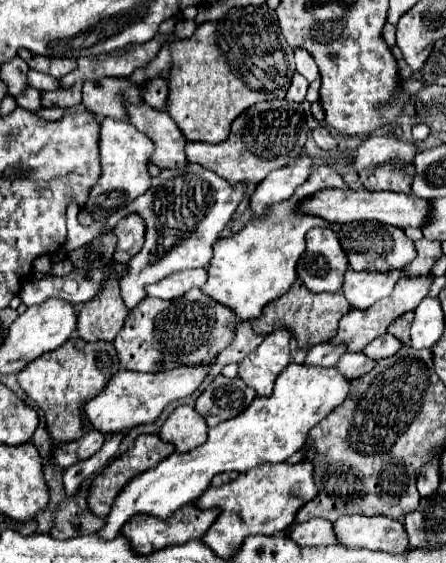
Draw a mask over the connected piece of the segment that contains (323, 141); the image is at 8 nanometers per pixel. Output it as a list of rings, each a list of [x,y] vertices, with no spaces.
[[[318,126],[318,128],[314,128],[314,132],[312,132],[312,136],[314,136],[314,140],[316,140],[316,144],[324,150],[324,152],[332,152],[332,150],[336,150],[338,148],[338,144],[336,144],[336,140],[330,136],[330,132],[326,130],[326,128],[322,128],[322,126]]]

